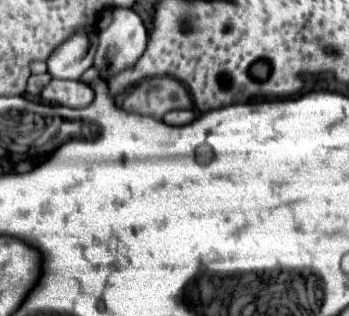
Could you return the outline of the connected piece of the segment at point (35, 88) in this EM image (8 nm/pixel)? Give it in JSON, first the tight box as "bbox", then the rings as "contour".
{"bbox":[27,73,53,97],"contour":[[[43,73],[43,75],[31,75],[29,81],[27,81],[27,95],[33,95],[37,97],[41,93],[41,89],[51,81],[53,77],[49,73]]]}

